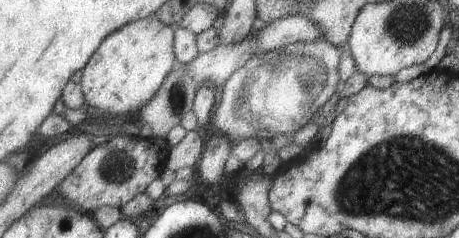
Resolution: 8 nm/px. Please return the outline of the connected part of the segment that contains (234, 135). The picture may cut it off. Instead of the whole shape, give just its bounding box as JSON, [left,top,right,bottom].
[213,42,343,143]

